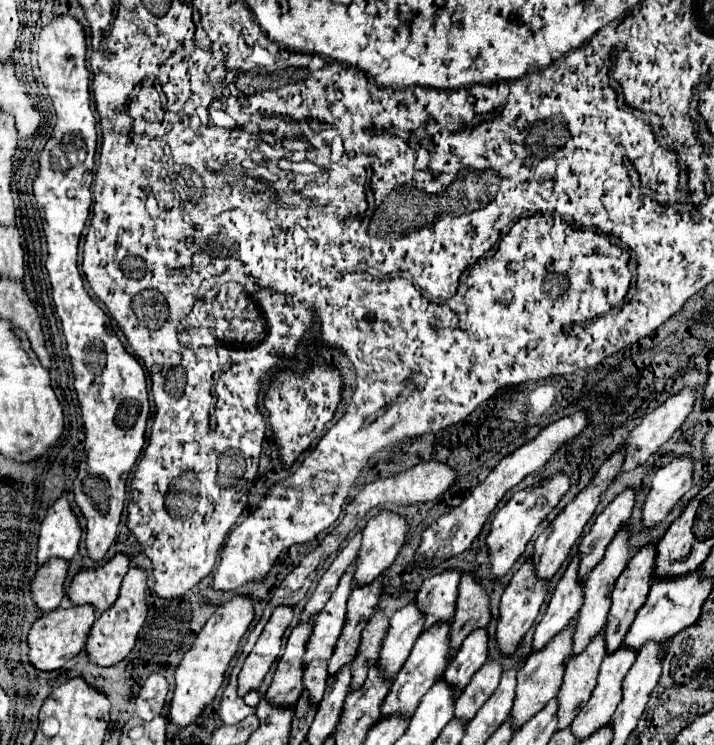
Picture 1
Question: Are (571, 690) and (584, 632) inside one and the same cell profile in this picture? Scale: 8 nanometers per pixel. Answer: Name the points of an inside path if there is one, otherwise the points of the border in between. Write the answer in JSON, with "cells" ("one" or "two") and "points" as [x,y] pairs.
{"cells":"two","points":[[566,664],[574,656],[581,654],[586,649],[586,646],[598,634],[602,633]]}

